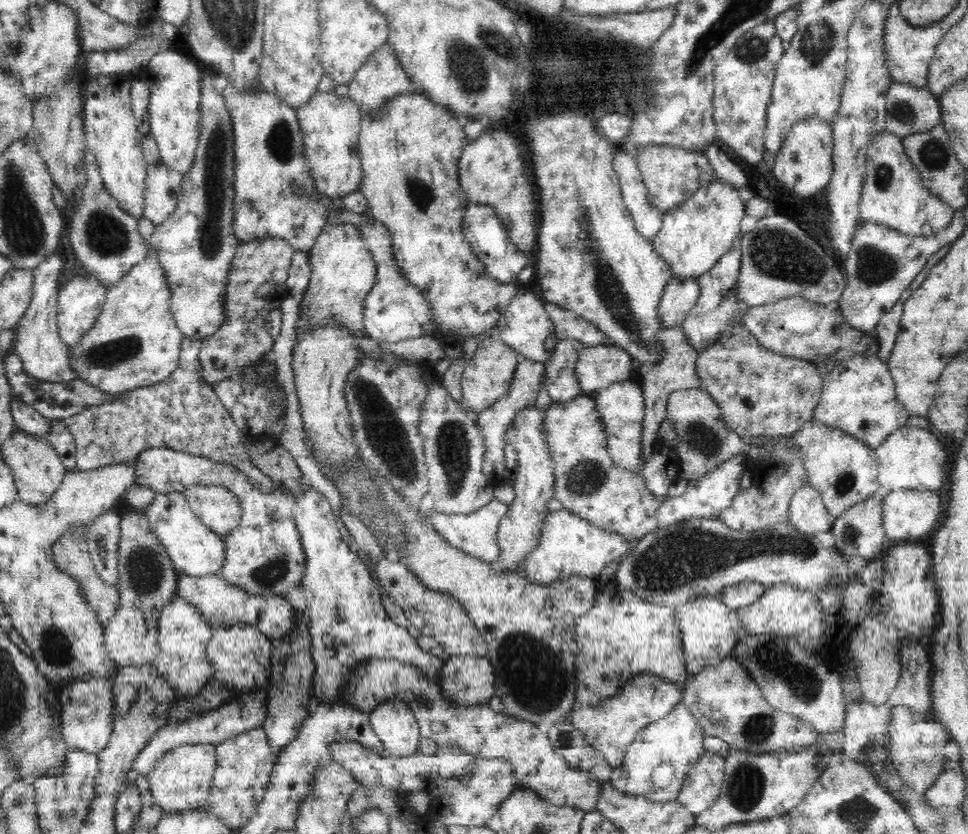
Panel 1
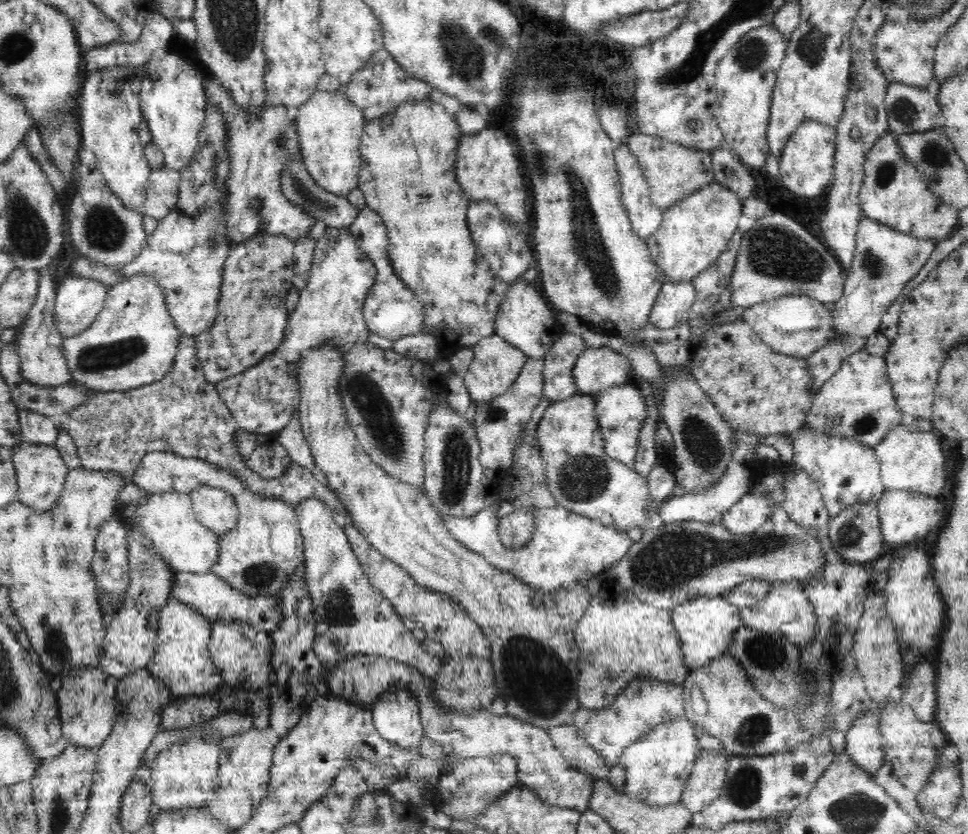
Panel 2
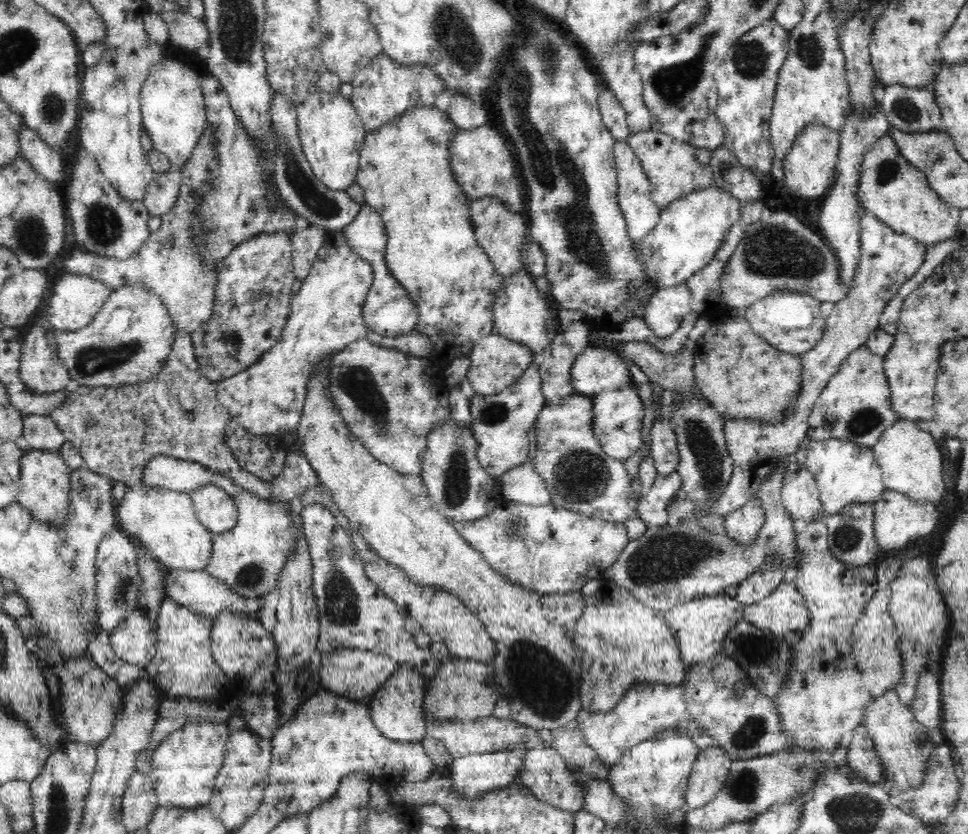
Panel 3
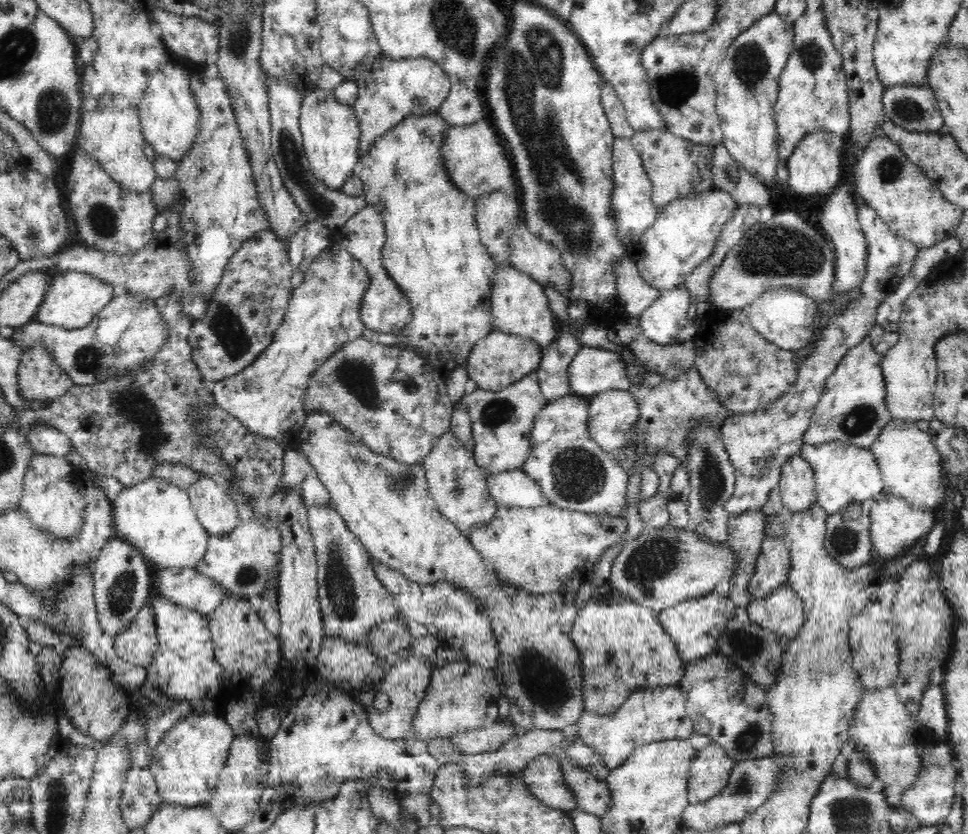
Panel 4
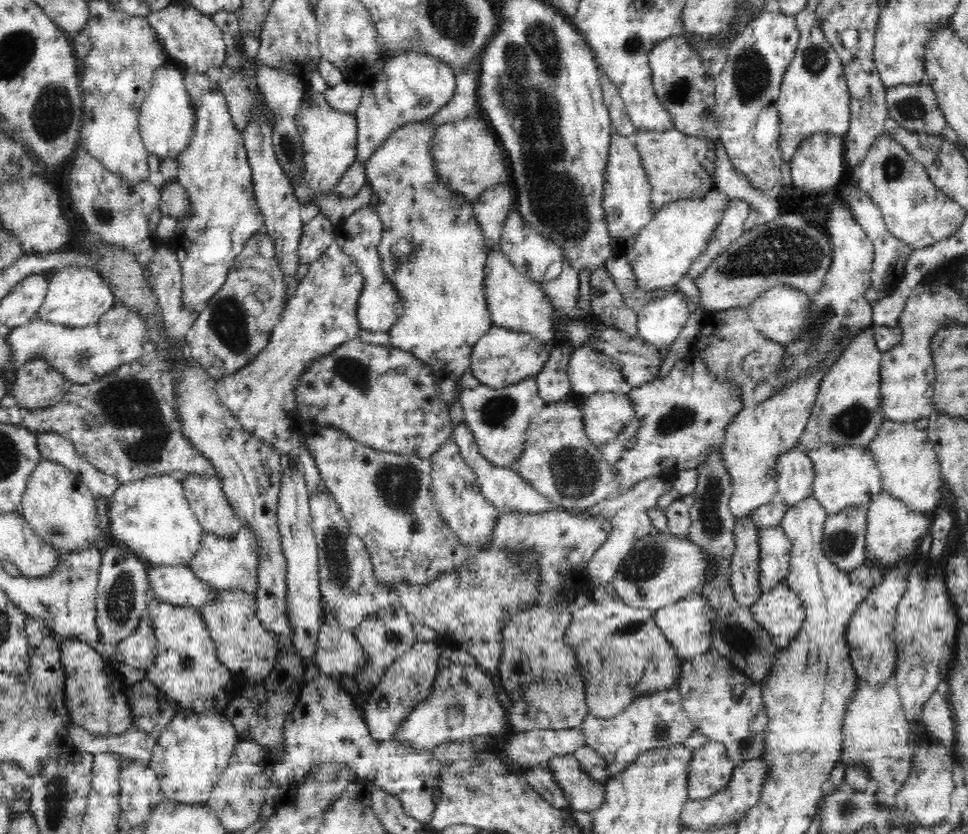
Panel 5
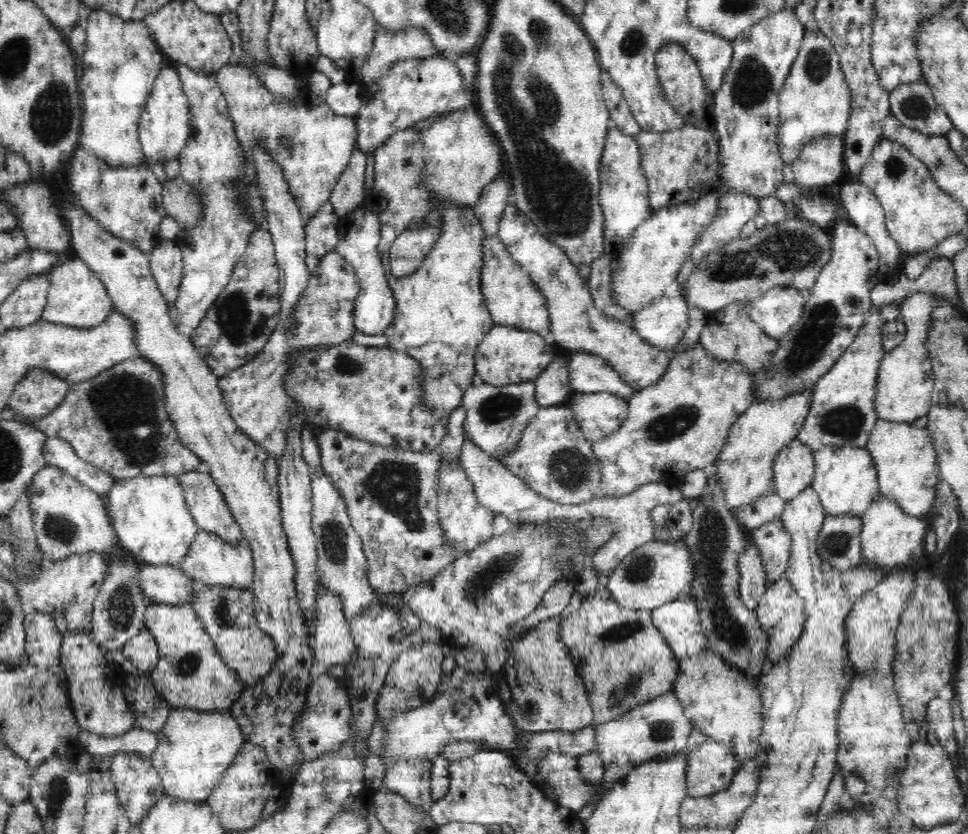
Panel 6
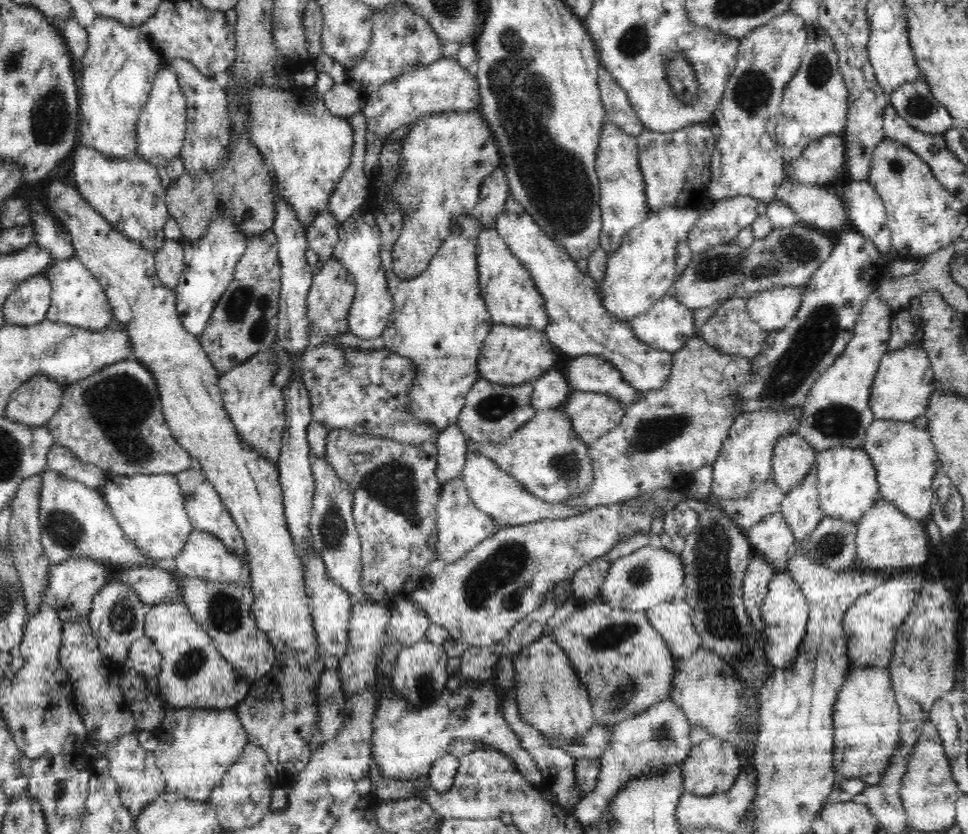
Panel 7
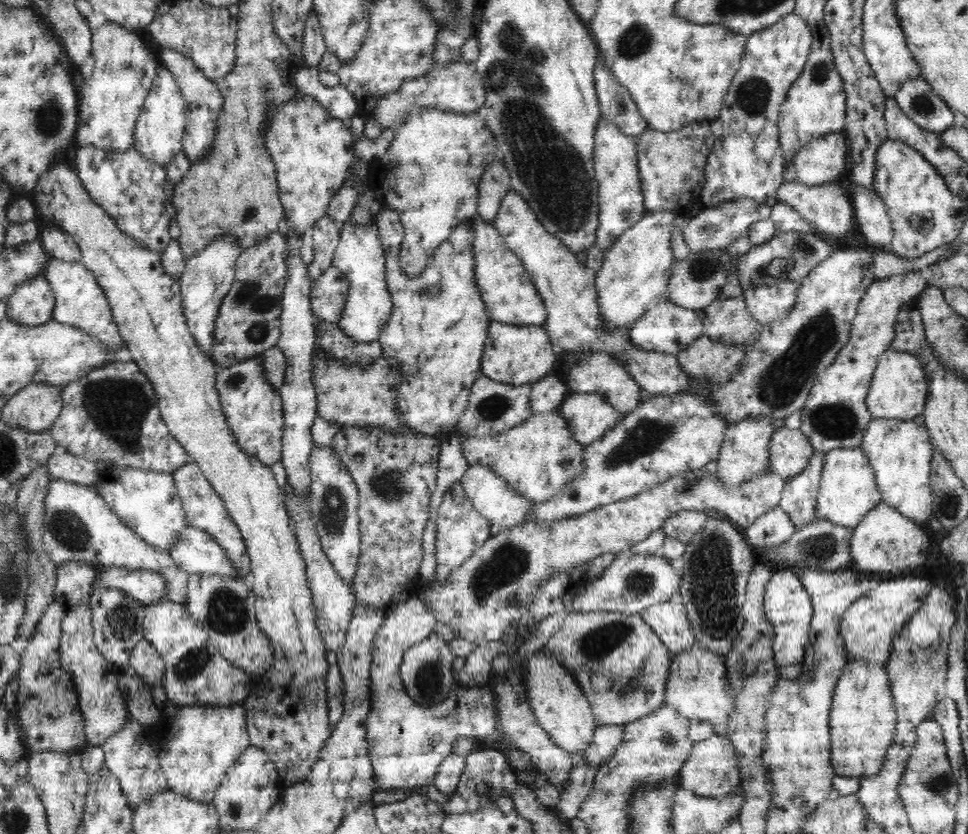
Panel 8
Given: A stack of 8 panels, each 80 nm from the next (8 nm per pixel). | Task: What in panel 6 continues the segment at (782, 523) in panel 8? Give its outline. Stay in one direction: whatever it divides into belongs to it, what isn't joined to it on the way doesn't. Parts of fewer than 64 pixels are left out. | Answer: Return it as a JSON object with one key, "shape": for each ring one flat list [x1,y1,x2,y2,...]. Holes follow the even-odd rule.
{"shape":[[781,519,764,524,750,533,766,569,766,582,778,580,789,565,792,542,790,533,784,528]]}

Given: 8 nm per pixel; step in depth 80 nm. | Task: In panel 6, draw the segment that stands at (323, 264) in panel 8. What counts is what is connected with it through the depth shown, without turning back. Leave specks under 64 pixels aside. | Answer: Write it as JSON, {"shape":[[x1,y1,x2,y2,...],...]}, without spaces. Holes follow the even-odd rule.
{"shape":[[326,208,305,224,306,255,312,254,320,258,335,248,338,244,339,220,335,212]]}

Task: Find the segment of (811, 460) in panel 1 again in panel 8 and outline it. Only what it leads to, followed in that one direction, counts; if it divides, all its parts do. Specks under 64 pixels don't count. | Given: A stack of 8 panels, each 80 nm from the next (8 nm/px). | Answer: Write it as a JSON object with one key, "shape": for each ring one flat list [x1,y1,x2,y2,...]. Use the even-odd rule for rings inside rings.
{"shape":[[836,448,824,454,824,466,817,497,817,518,856,528,864,515,882,502,874,469,862,448]]}

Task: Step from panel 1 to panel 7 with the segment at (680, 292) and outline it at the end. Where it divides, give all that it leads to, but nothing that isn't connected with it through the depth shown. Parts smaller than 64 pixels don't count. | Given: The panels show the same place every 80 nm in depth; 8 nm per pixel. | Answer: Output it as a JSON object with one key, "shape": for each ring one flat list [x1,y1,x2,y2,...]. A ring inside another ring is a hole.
{"shape":[[662,296,646,312,634,317,630,321,630,325,634,329,633,334,638,337,638,340,645,342,656,350,675,353,692,338,692,332,694,332,693,309,684,306,677,296]]}

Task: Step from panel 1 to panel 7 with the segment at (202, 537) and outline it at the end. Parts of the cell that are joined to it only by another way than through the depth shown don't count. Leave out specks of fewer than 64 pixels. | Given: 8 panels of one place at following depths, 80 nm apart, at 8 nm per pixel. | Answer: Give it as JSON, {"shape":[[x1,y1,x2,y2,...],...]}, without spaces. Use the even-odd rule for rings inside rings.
{"shape":[[110,472,107,479,100,492,126,539,154,564,178,558,194,528,176,475,118,476]]}

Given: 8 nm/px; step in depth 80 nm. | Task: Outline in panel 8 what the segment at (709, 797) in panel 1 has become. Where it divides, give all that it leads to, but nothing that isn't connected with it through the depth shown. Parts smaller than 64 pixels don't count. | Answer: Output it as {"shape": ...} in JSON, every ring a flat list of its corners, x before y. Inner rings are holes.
{"shape":[[712,735,706,740,693,743,688,760,679,772,679,784,683,789,694,791,698,796,728,796,738,788,741,780,739,760,728,736]]}

